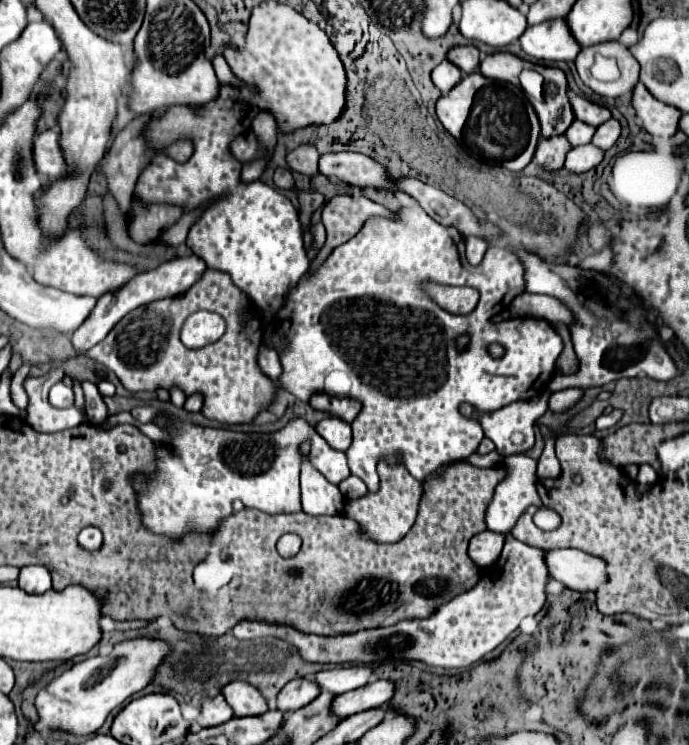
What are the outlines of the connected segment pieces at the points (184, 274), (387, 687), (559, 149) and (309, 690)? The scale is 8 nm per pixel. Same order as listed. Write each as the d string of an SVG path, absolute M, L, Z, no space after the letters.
M191 255L191 257L163 263L159 269L145 271L145 273L137 275L137 279L129 279L129 283L125 283L125 287L121 287L121 291L117 291L117 295L101 295L101 299L97 299L97 307L93 307L93 315L89 315L89 319L85 319L85 323L73 333L73 347L77 355L92 348L93 345L97 345L99 341L103 341L105 335L113 329L113 325L117 321L121 321L135 307L147 305L157 299L175 297L175 295L181 295L183 291L187 291L203 275L203 271L205 271L203 259L199 259L197 255Z
M377 679L373 683L363 685L361 689L347 691L345 695L335 697L333 711L341 719L347 719L353 713L371 709L371 707L383 707L395 693L395 683L389 679Z
M557 135L553 139L541 137L535 151L535 161L547 171L561 169L569 149L571 149L571 143L565 139L565 135Z
M309 675L291 679L277 697L277 709L287 711L287 713L297 711L305 707L307 703L311 703L319 695L319 691L321 689L317 687L317 683L313 683L313 679L309 679Z

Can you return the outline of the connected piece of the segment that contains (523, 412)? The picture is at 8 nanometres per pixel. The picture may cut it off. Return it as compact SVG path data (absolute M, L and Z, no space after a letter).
M547 389L541 395L537 395L537 399L517 401L517 403L511 403L511 405L507 405L503 409L497 409L493 413L483 413L483 415L477 413L469 405L461 405L461 413L463 415L473 415L473 417L477 417L481 421L485 435L495 443L495 449L501 451L501 457L509 457L513 453L519 455L519 453L525 453L525 451L529 451L533 447L533 443L535 443L535 431L533 431L533 427L535 427L535 421L547 411L549 395L551 395L551 391Z

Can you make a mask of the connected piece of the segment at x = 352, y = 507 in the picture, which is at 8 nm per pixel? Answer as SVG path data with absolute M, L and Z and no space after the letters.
M381 460L377 469L379 477L381 477L381 489L377 493L367 493L365 497L347 501L345 515L349 519L355 519L363 527L363 531L369 537L373 537L373 541L397 543L413 527L413 517L417 513L417 507L419 507L419 501L423 495L423 483L413 479L413 475L401 463L389 465L386 461Z

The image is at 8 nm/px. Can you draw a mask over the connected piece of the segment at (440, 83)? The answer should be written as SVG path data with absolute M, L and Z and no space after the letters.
M445 59L445 63L439 63L439 65L433 69L431 77L433 77L435 87L445 95L445 93L449 93L449 91L461 81L463 73L461 73L461 69L459 69L457 65L453 65L453 63L449 63L449 61Z

